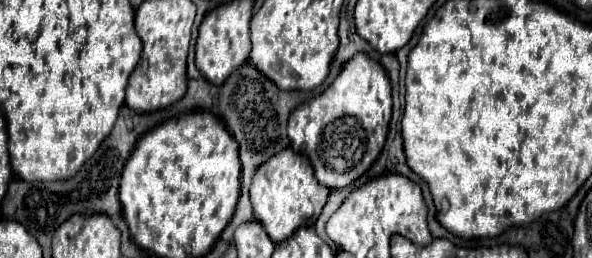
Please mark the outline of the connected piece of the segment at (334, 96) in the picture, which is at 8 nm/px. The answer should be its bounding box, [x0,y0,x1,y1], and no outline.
[288,54,392,190]

